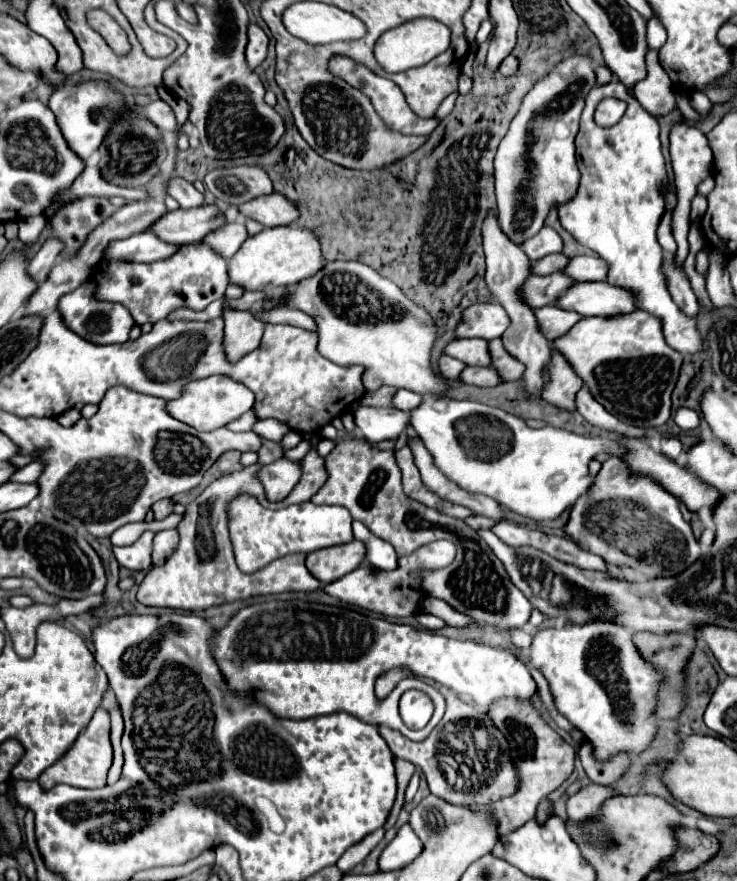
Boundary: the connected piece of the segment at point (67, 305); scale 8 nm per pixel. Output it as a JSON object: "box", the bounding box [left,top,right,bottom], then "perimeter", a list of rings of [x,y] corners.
{"box":[58,281,134,345],"perimeter":[[[86,281],[78,289],[60,297],[58,311],[62,313],[64,323],[74,333],[78,333],[80,337],[84,337],[86,341],[96,343],[96,345],[112,345],[112,343],[128,341],[128,333],[134,325],[128,309],[124,309],[122,305],[114,305],[114,303],[100,303],[100,301],[92,299],[92,293],[94,293],[94,285],[92,285],[92,281]]]}

